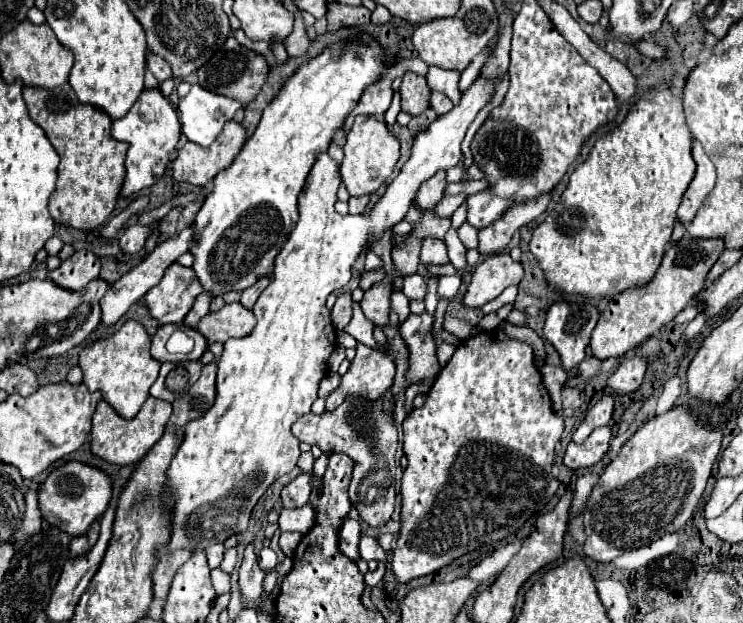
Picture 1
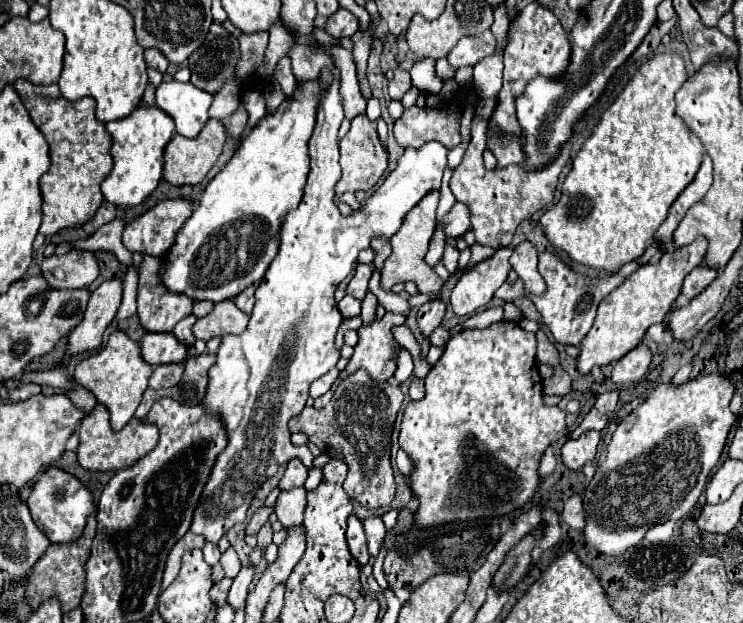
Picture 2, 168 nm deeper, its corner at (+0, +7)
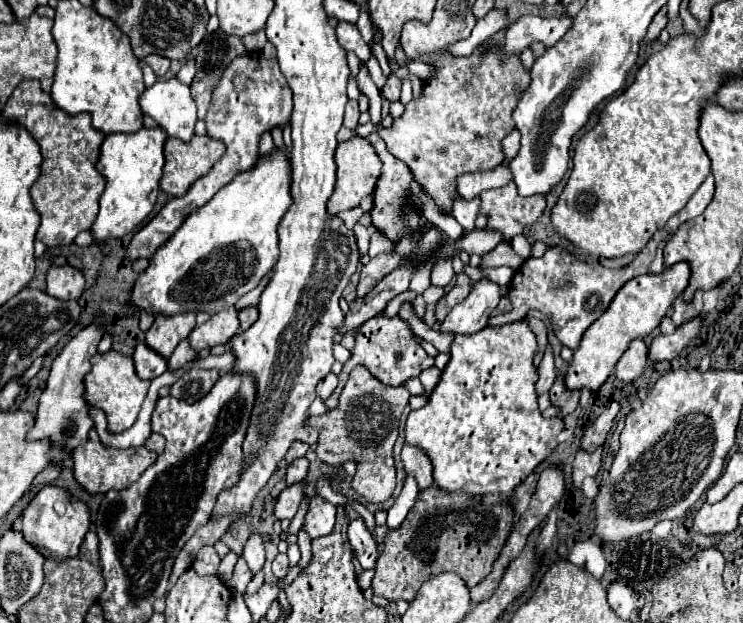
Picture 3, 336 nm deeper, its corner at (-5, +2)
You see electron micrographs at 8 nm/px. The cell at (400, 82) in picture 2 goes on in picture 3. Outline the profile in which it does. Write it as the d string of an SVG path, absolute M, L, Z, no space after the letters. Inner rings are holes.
M390 75L390 79L382 87L382 93L388 101L398 101L400 99L400 87L402 87L402 81L396 75Z

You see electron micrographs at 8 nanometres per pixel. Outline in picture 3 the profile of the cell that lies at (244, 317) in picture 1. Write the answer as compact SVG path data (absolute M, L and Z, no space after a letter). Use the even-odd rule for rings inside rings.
M228 307L216 315L212 315L204 325L194 327L194 331L188 335L188 341L194 351L210 349L220 343L228 343L240 329L238 321L238 309Z

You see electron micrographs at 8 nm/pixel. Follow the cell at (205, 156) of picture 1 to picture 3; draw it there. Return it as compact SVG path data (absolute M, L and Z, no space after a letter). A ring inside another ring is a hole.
M194 135L188 143L170 137L164 151L166 165L160 187L168 195L182 197L196 179L204 177L214 167L214 163L224 155L226 145L218 139L210 139L208 135Z

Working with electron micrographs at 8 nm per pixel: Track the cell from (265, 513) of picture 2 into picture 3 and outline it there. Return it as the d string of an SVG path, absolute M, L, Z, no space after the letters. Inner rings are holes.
M304 483L290 485L290 487L286 487L286 489L280 493L280 497L278 497L276 505L274 505L274 517L276 517L276 519L282 521L282 519L292 519L292 517L296 515L298 505L300 505L300 501L302 501L302 497L304 497L302 487L304 487Z

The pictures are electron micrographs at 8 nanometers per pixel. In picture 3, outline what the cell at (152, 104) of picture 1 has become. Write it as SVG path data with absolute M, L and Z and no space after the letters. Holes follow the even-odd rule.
M142 127L136 133L112 133L104 139L100 161L96 165L106 177L106 189L100 197L100 213L92 225L96 243L104 243L108 237L124 237L154 209L160 193L166 139L168 135L162 127Z

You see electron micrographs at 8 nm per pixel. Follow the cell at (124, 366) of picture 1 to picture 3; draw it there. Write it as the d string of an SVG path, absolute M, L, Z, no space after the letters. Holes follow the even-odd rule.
M112 349L108 353L96 353L92 357L92 371L84 377L84 397L94 407L104 409L108 419L108 429L112 433L122 433L134 425L140 413L140 407L146 399L148 387L150 387L150 381L144 381L138 377L132 357Z

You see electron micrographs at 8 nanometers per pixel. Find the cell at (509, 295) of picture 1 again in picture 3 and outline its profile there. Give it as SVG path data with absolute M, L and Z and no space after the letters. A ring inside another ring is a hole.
M708 175L700 189L690 197L690 201L682 207L680 213L676 213L664 229L656 231L652 241L636 255L636 259L622 269L606 269L600 263L588 263L588 261L578 261L574 255L570 255L562 247L550 247L540 259L526 259L522 267L516 271L510 289L508 289L508 299L512 301L512 311L506 315L498 315L490 319L490 325L504 325L512 321L520 321L526 317L530 309L542 311L554 329L554 335L560 339L562 345L570 347L572 351L580 345L584 331L608 309L610 301L618 293L618 289L628 283L630 279L644 275L644 273L662 273L664 271L664 243L676 233L676 229L686 223L688 219L698 217L712 201L714 197L714 177Z

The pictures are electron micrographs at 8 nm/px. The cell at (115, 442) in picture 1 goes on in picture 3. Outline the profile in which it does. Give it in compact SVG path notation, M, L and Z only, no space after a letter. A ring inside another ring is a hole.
M96 429L88 433L84 445L74 449L74 477L76 481L90 493L106 493L110 489L124 489L134 483L152 463L156 461L156 453L148 451L146 447L130 447L130 449L116 449L108 447L100 441Z

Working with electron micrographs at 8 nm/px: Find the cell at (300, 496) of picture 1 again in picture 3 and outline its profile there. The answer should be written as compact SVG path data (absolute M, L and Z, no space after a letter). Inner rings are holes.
M300 457L296 459L290 467L288 467L288 473L286 473L286 485L294 485L294 483L300 483L308 473L308 459L306 457Z

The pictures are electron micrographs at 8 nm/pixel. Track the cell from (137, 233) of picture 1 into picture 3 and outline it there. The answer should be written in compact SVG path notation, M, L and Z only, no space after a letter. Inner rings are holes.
M250 51L244 57L234 59L226 67L220 83L216 85L216 91L212 93L212 107L206 115L208 135L214 139L222 139L226 145L224 157L212 167L208 175L200 177L186 195L170 199L162 207L162 211L132 237L126 249L128 259L132 261L140 257L150 259L176 233L176 229L184 223L184 219L190 213L204 207L218 189L222 189L226 183L232 181L236 173L248 171L258 159L260 135L276 125L284 127L290 121L290 111L292 111L292 91L288 83L284 83L284 75L280 73L276 59L266 59L260 51Z

